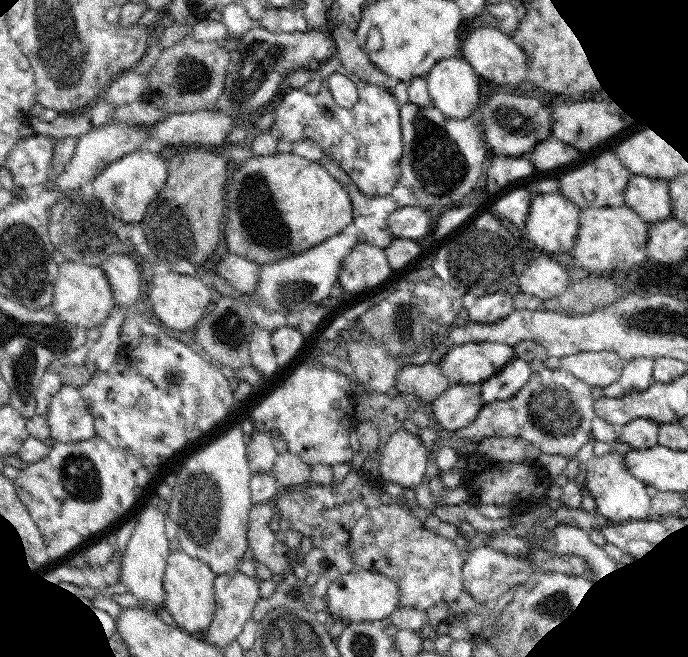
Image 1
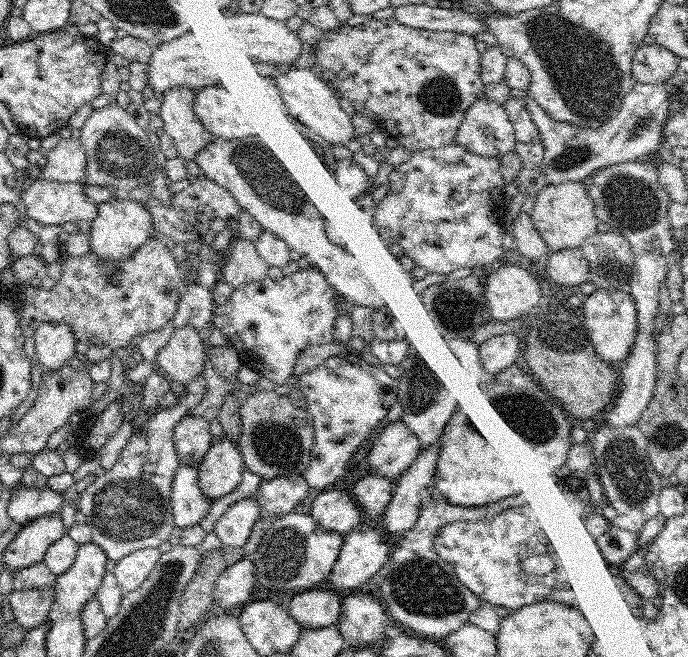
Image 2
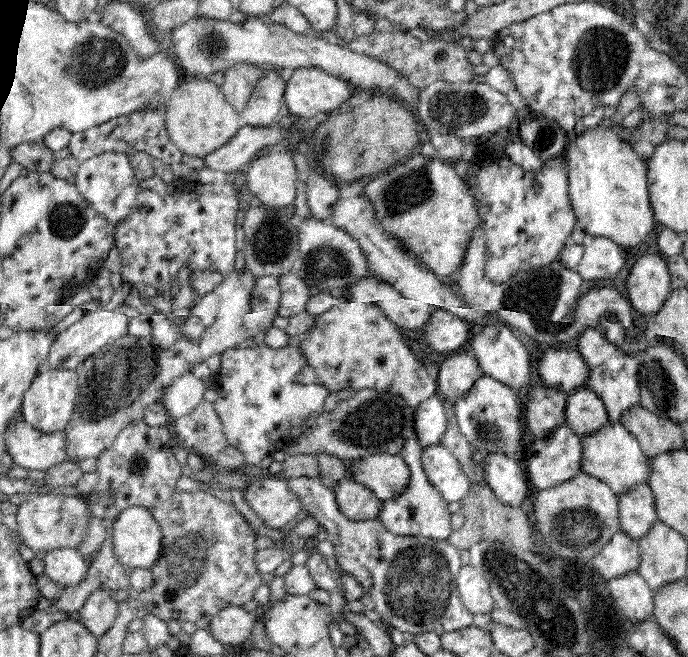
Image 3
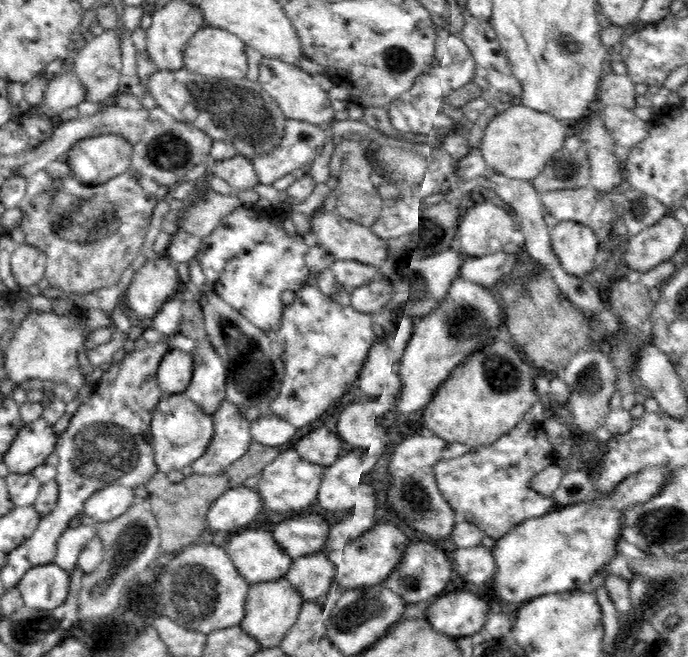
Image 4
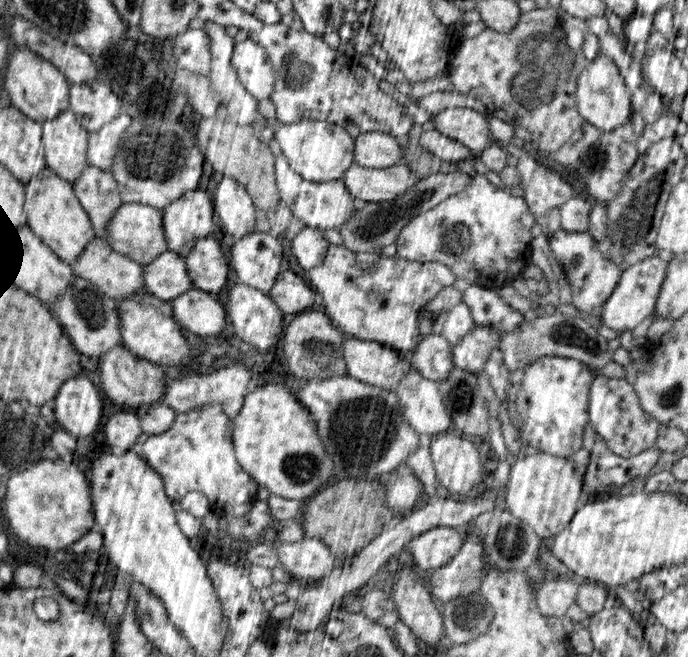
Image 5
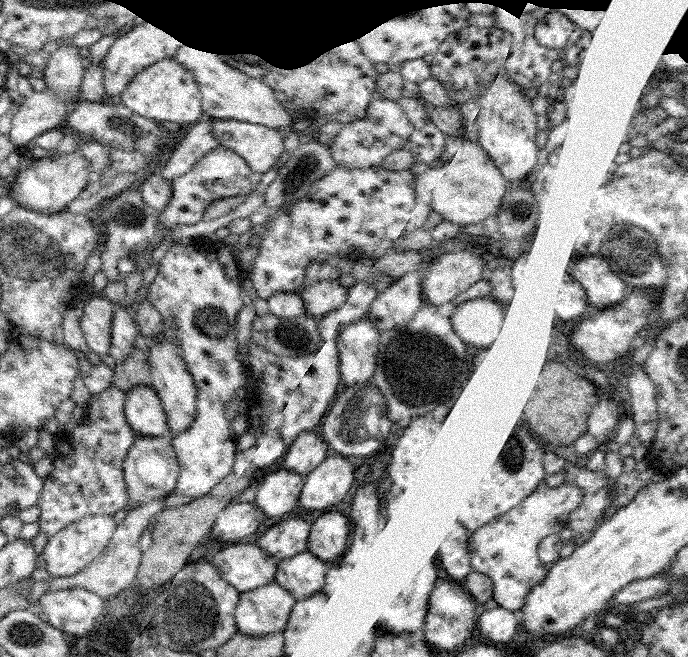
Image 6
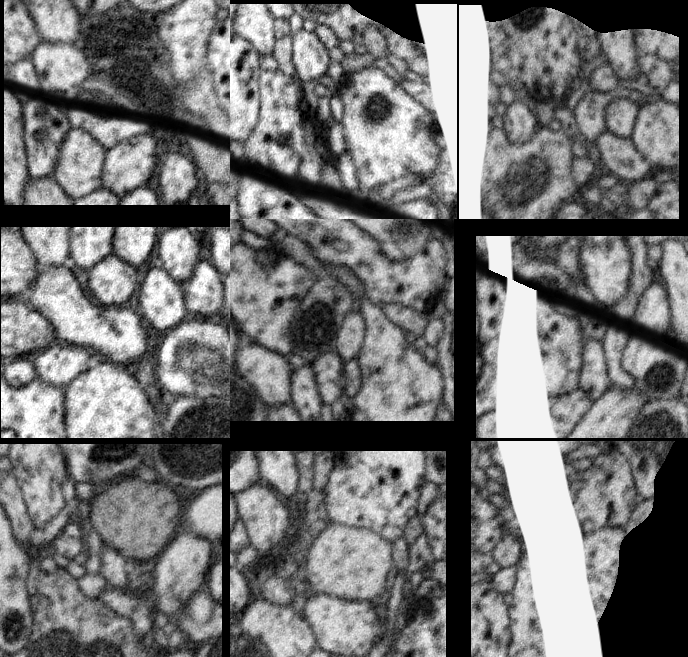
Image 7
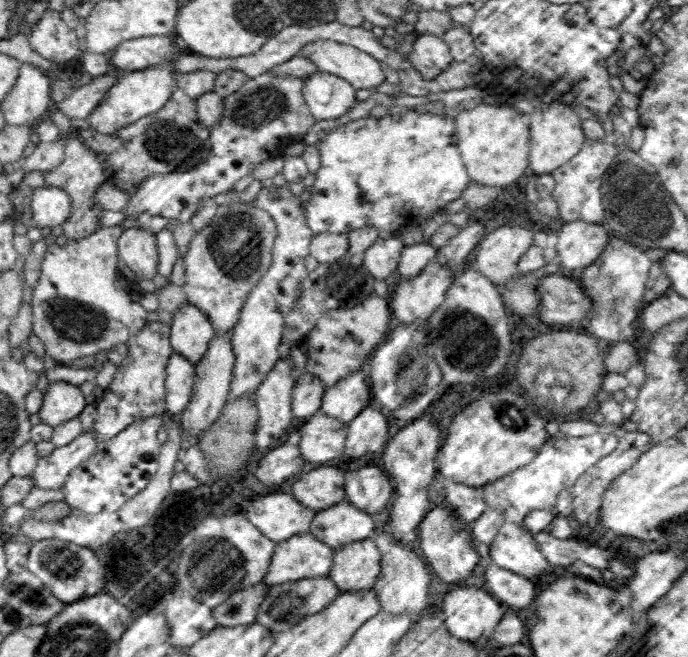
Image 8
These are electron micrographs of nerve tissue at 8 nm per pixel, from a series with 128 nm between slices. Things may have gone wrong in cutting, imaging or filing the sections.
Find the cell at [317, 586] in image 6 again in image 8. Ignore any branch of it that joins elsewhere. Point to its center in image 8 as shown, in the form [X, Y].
[338, 526]

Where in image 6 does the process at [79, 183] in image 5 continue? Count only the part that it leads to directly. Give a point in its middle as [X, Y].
[241, 655]

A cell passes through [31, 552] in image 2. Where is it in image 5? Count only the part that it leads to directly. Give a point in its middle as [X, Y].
[320, 12]

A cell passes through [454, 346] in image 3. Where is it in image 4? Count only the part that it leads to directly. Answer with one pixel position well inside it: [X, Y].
[365, 425]

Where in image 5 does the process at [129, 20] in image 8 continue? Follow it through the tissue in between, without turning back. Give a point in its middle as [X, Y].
[669, 79]

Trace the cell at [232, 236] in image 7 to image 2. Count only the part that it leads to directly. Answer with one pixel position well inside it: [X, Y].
[278, 496]

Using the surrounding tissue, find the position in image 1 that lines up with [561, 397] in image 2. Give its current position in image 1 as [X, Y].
[222, 185]

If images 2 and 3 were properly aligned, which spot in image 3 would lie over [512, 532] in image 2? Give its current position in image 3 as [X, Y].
[495, 210]

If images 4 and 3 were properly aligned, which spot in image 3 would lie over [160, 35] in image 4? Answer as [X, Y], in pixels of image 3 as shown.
[19, 449]

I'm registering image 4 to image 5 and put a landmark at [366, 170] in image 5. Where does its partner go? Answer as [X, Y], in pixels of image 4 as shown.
[198, 375]

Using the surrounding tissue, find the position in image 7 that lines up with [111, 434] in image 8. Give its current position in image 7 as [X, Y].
[266, 100]

